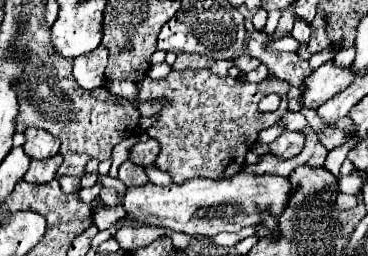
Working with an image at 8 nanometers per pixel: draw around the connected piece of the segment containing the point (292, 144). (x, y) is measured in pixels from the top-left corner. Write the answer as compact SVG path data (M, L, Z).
M283 130L283 134L275 142L269 144L269 152L281 160L287 160L297 156L303 150L303 142L305 142L305 136L301 132Z

